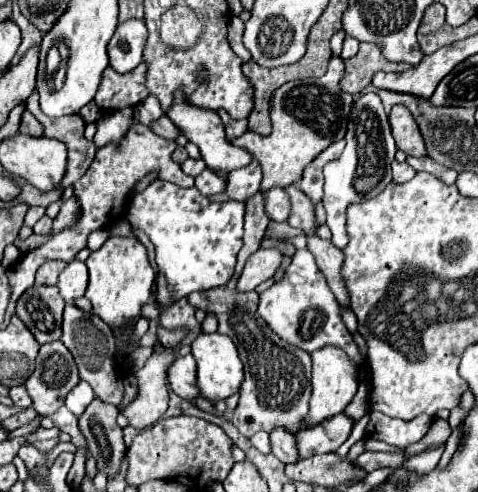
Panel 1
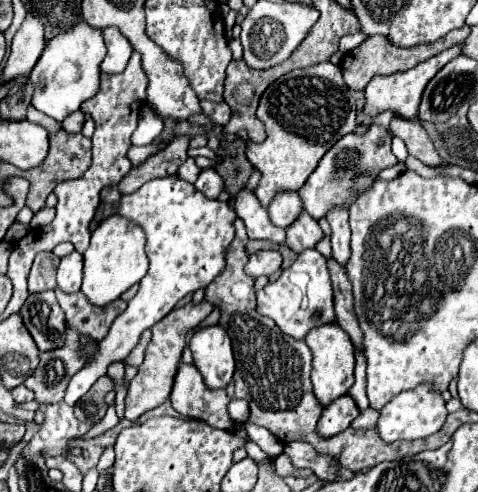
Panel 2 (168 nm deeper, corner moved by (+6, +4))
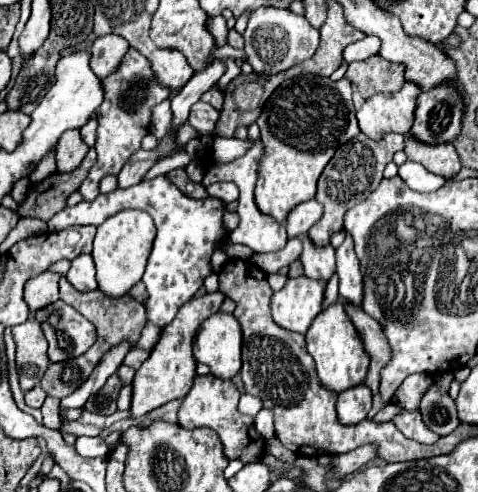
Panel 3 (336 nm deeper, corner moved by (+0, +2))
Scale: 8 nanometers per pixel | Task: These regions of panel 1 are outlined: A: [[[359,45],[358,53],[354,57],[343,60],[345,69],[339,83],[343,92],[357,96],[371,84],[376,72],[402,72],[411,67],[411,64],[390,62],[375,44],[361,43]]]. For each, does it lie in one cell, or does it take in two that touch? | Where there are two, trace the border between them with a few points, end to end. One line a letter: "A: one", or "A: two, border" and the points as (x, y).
A: one

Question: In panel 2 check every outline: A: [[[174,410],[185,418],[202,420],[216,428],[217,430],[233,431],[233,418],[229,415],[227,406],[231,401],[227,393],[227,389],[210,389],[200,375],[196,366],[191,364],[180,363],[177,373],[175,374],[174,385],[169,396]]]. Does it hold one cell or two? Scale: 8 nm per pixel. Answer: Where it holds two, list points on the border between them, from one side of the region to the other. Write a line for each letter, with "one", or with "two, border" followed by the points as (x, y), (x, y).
A: one

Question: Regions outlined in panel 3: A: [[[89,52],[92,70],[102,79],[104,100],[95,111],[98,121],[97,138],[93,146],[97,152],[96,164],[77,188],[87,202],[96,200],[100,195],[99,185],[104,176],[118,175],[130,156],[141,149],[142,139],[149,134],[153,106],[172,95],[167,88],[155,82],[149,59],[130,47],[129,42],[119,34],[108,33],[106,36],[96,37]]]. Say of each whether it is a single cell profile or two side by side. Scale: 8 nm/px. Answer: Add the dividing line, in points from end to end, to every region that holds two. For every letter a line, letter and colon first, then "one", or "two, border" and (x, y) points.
A: two, border (131, 47), (123, 55), (117, 70), (109, 73), (102, 79)

